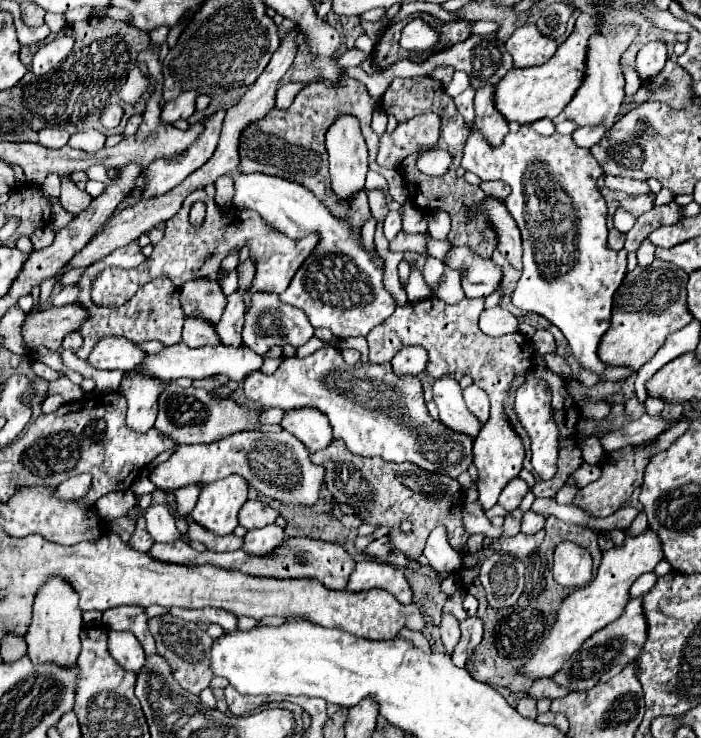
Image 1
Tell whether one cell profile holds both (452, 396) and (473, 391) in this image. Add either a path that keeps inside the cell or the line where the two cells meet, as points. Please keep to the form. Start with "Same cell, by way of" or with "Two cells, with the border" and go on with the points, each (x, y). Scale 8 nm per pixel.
Two cells, with the border (463, 390), (463, 397), (466, 406), (468, 407), (468, 410), (479, 421), (481, 421), (483, 425)

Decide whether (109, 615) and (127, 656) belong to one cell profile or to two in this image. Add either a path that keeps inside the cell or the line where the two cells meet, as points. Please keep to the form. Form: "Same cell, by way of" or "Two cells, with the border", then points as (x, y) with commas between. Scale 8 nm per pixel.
Two cells, with the border (109, 630), (132, 632), (139, 640), (139, 643), (142, 644), (142, 648), (147, 656)

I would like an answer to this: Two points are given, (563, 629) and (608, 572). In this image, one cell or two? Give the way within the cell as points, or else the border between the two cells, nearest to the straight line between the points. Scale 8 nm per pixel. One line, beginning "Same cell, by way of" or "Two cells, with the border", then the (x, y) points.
Same cell, by way of (595, 607)

